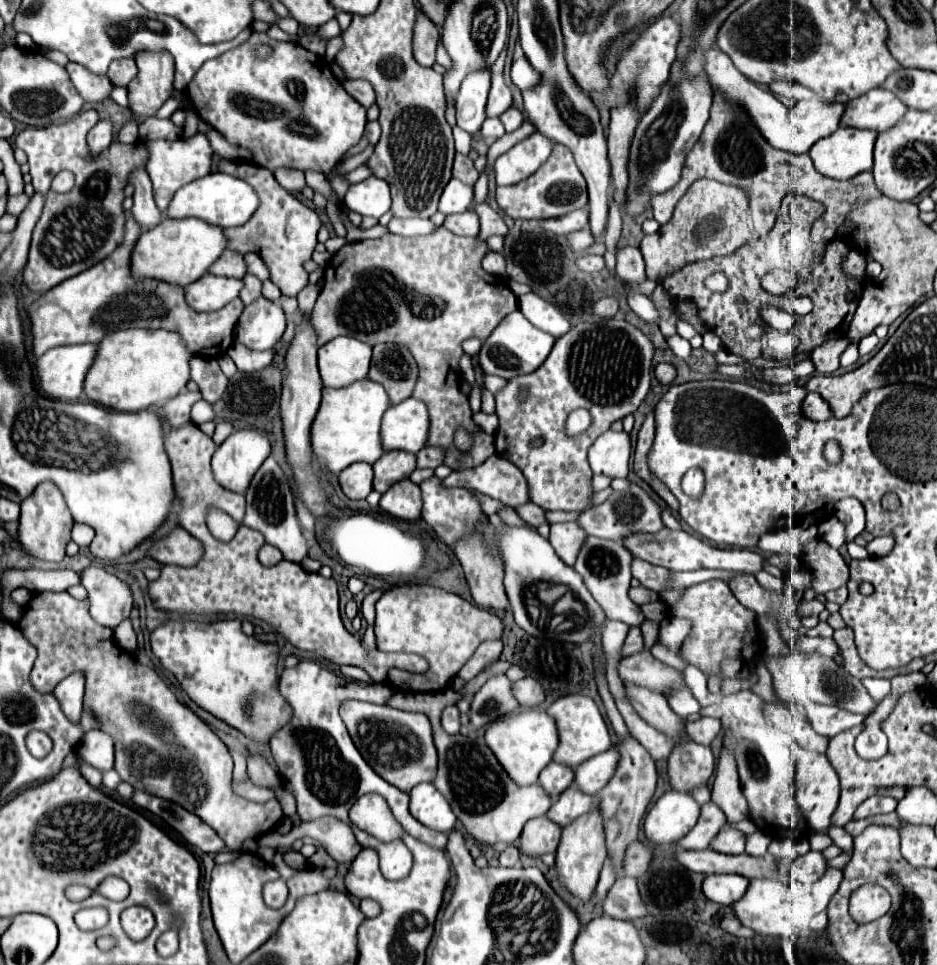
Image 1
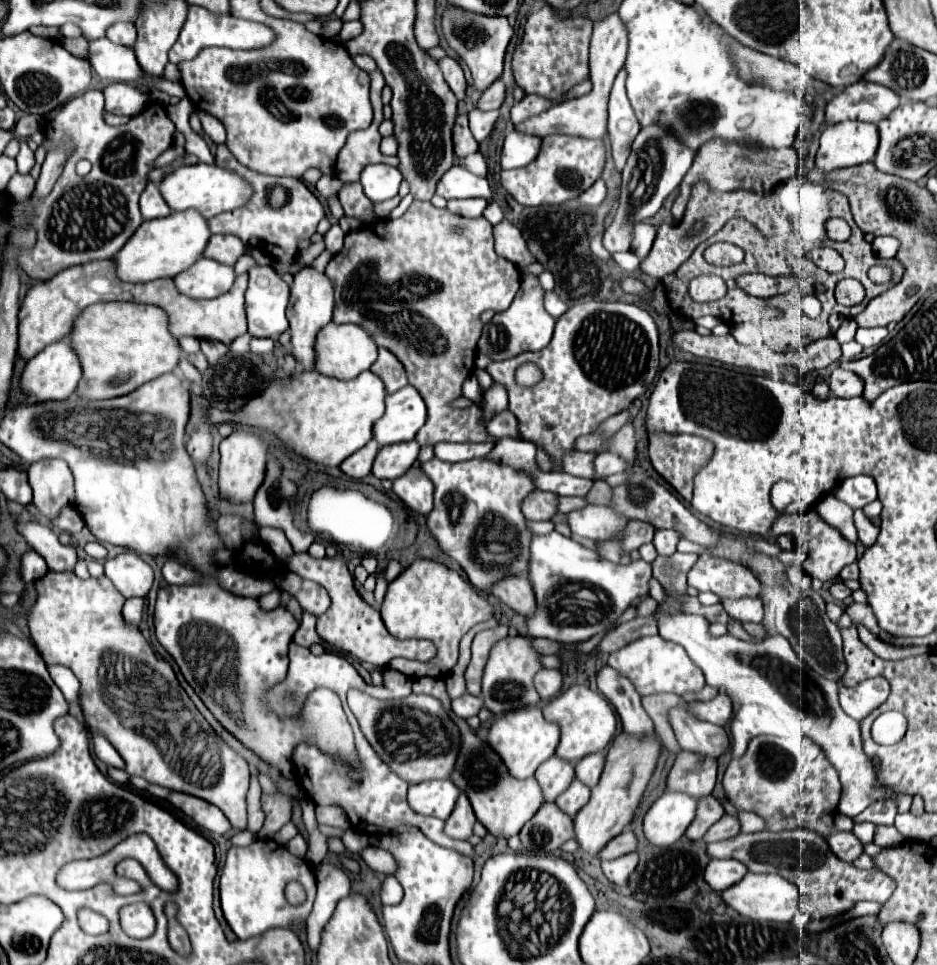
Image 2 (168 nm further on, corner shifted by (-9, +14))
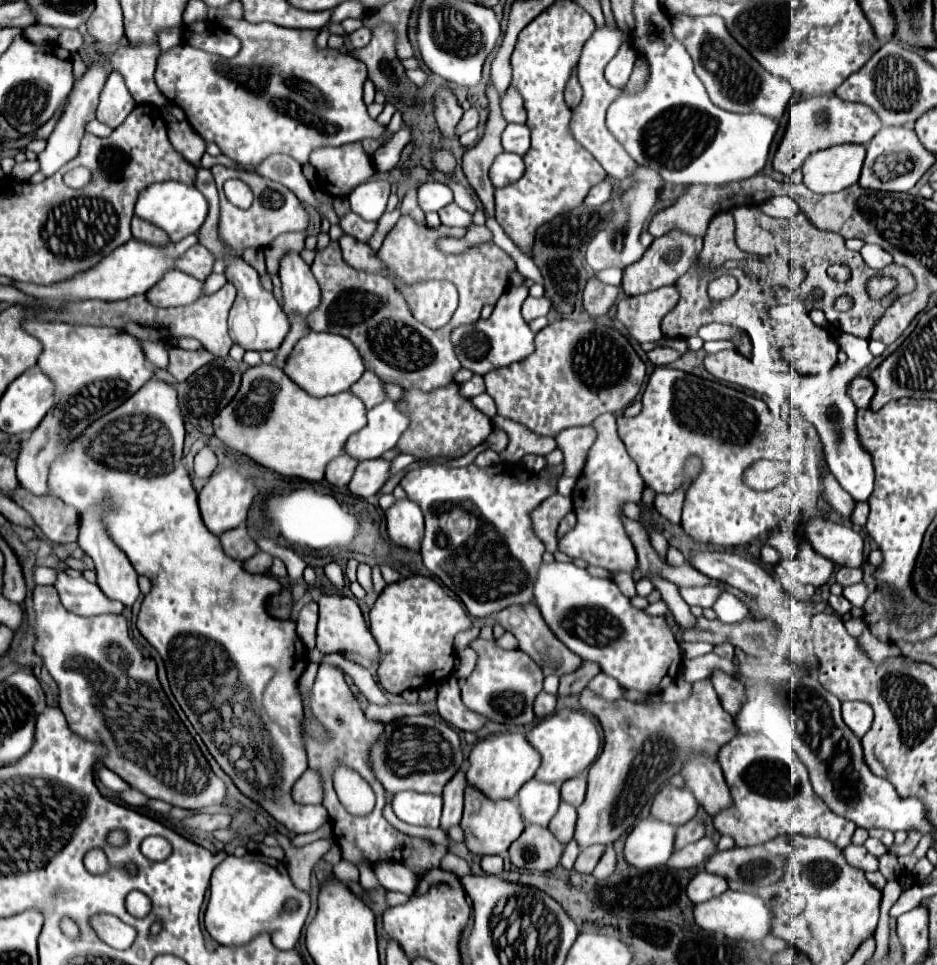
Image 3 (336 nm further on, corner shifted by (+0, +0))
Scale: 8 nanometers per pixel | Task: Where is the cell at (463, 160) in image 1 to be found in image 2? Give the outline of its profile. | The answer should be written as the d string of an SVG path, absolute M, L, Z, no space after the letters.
M460 114L456 118L454 126L454 152L458 158L466 158L468 154L478 152L478 142L474 140L470 128L468 128L468 116Z

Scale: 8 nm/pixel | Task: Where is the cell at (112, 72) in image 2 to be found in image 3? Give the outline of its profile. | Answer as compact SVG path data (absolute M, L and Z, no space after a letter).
M123 42L109 60L109 68L123 74L125 84L137 104L163 106L167 102L153 80L159 52L159 44L141 44L141 48L129 48L129 42Z

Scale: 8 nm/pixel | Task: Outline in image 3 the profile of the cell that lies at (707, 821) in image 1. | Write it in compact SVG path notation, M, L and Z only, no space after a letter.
M687 822L687 824L681 824L677 828L677 840L675 840L675 850L681 850L683 846L687 844L693 844L697 840L701 840L705 836L705 826L701 822Z

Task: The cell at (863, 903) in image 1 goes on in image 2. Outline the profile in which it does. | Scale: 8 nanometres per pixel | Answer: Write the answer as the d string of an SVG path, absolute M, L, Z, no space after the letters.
M782 830L738 834L728 840L706 844L710 858L734 858L748 866L750 872L776 872L794 882L800 890L800 908L814 918L828 918L846 912L858 900L872 900L884 904L894 892L894 880L880 870L858 870L848 862L830 854L822 836L810 830Z

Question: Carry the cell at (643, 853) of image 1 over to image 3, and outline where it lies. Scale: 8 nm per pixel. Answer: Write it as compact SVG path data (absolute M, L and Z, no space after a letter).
M593 844L593 846L589 846L589 848L583 848L573 868L575 868L577 872L581 872L581 874L591 874L593 868L597 866L597 862L599 862L603 850L605 850L603 844Z

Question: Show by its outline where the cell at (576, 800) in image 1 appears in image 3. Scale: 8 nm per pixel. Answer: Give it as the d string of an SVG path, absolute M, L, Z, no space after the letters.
M561 802L559 812L555 814L555 818L549 822L549 830L553 832L553 836L557 836L557 840L563 840L563 844L567 844L573 838L575 832L575 822L577 822L577 812L575 806Z

